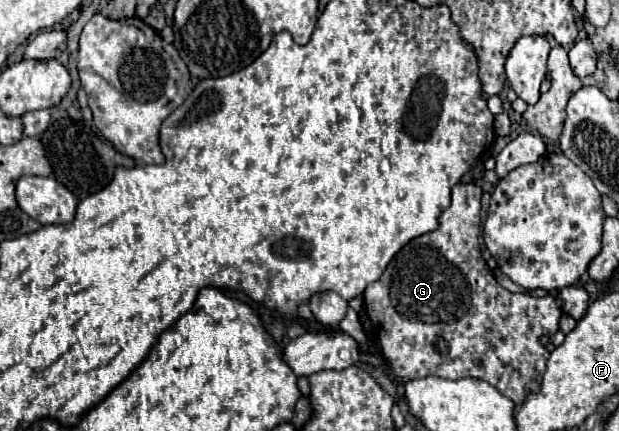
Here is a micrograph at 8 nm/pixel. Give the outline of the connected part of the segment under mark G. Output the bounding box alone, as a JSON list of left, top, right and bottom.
[364,182,562,408]

